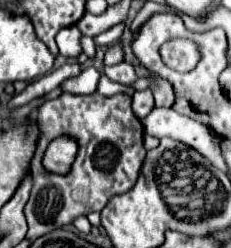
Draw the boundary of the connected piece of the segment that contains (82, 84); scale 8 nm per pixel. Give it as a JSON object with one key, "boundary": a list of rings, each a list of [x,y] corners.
{"boundary":[[[86,67],[86,69],[82,69],[80,75],[64,81],[60,85],[60,89],[66,91],[66,93],[74,93],[74,95],[94,93],[96,91],[96,85],[98,85],[98,79],[100,79],[100,73],[94,67]]]}

